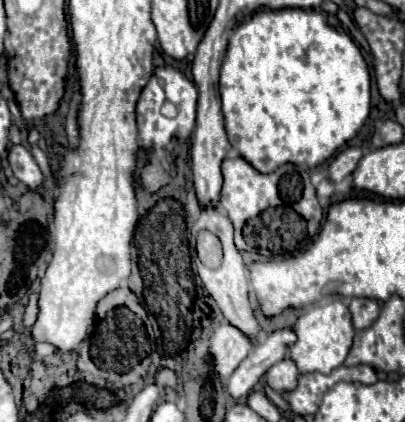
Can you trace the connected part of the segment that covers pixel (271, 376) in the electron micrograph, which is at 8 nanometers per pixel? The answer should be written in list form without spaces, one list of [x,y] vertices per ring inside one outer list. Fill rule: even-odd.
[[[290,358],[276,362],[266,372],[266,382],[278,392],[280,390],[292,390],[292,386],[296,386],[296,378],[298,378],[298,368]]]

